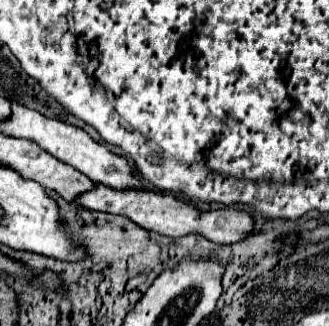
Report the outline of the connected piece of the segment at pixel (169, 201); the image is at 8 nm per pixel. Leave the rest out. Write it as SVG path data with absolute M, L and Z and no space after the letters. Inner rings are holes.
M97 182L93 186L95 188L91 188L89 192L81 192L75 198L75 202L89 208L89 210L125 216L125 218L133 220L135 224L139 224L139 226L143 226L147 230L155 230L155 232L161 232L161 234L171 236L171 238L179 238L179 236L185 236L189 232L197 232L197 234L203 234L205 238L209 238L211 242L233 244L237 240L241 240L243 236L247 236L249 232L253 232L251 214L235 210L235 208L199 212L193 206L187 206L187 204L179 202L177 198L173 198L169 194L159 194L159 192L153 192L153 190L135 190L135 188L115 190L111 186L97 184Z

